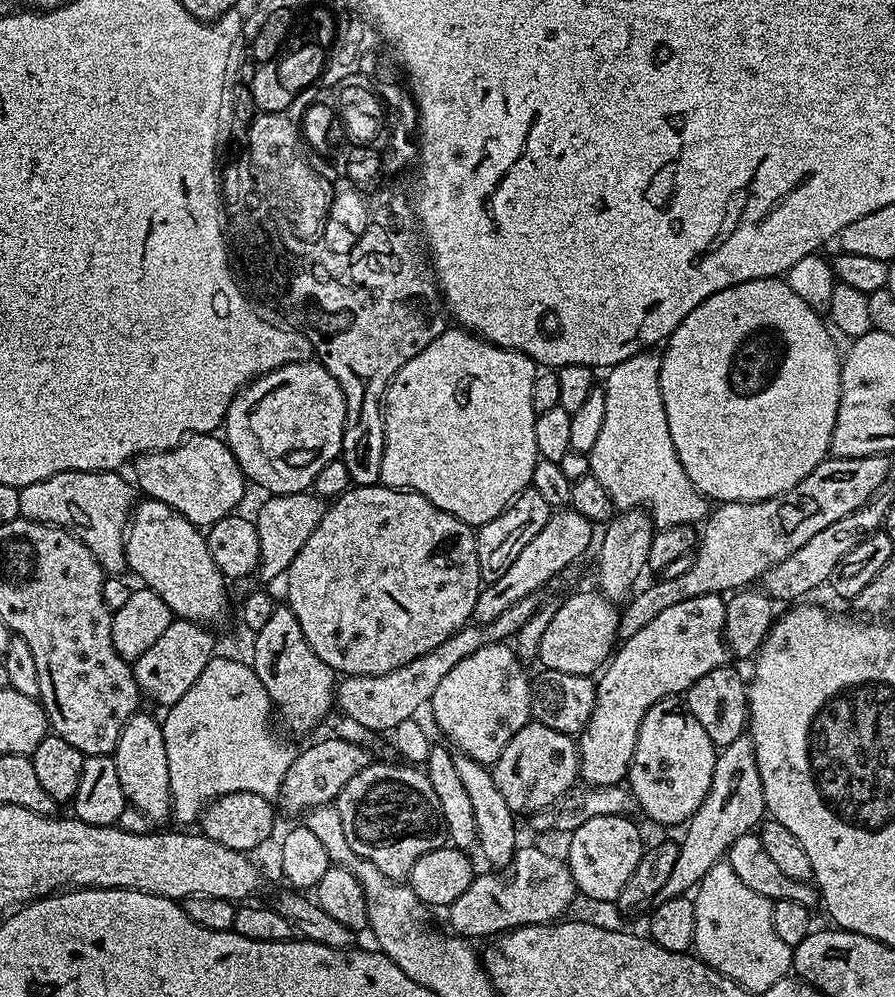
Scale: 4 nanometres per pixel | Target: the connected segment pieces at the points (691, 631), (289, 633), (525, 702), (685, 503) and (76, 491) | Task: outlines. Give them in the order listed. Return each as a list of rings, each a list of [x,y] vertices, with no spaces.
[[[723,595],[686,598],[686,602],[678,602],[662,610],[658,618],[653,618],[647,626],[642,626],[642,630],[638,630],[638,634],[623,641],[615,649],[610,663],[599,677],[590,722],[578,736],[580,776],[585,785],[620,784],[628,775],[634,746],[638,742],[638,730],[642,726],[646,710],[650,710],[654,702],[687,693],[691,684],[702,678],[702,674],[710,674],[710,670],[723,668],[729,663],[730,653],[728,645],[724,642],[725,603]]]
[[[277,606],[266,618],[266,626],[255,632],[254,662],[252,669],[258,674],[266,694],[272,699],[275,715],[292,732],[308,732],[316,728],[334,708],[334,693],[338,683],[337,673],[333,672],[306,642],[298,618],[286,606]]]
[[[507,643],[487,644],[482,650],[474,650],[474,654],[462,658],[462,662],[438,682],[438,690],[434,690],[430,701],[432,716],[463,755],[491,766],[502,754],[506,742],[529,724],[532,684],[524,668]]]
[[[645,350],[618,362],[607,369],[608,376],[602,381],[606,394],[606,419],[594,446],[587,452],[590,462],[590,474],[610,494],[617,509],[643,509],[652,517],[657,529],[678,526],[679,524],[699,525],[709,515],[710,501],[703,496],[686,478],[686,470],[674,450],[674,438],[670,438],[670,426],[666,418],[666,406],[662,402],[660,385],[660,356],[655,351]]]
[[[119,471],[63,472],[42,482],[34,482],[20,489],[21,517],[66,529],[94,553],[105,573],[123,573],[126,568],[124,537],[134,512],[134,488],[120,475]]]

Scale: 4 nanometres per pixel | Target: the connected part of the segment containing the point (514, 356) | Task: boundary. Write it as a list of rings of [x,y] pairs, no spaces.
[[[445,327],[442,334],[438,334],[438,338],[434,338],[434,342],[430,342],[430,346],[426,346],[426,350],[422,350],[422,354],[414,354],[414,358],[410,358],[410,362],[406,362],[406,366],[402,366],[398,370],[398,374],[388,384],[388,391],[384,393],[384,453],[382,454],[382,474],[380,475],[380,483],[385,488],[399,488],[409,492],[417,492],[422,494],[434,506],[438,506],[442,510],[446,510],[450,514],[454,514],[462,522],[473,526],[479,526],[490,522],[490,518],[498,518],[498,514],[502,514],[510,506],[510,502],[514,502],[514,498],[521,490],[529,487],[533,483],[532,475],[536,472],[536,464],[538,465],[538,457],[536,454],[536,443],[534,442],[534,422],[536,421],[536,411],[534,406],[530,406],[530,389],[534,387],[534,378],[538,371],[536,361],[532,360],[526,354],[515,352],[512,348],[500,348],[497,344],[489,344],[488,341],[480,339],[479,336],[459,327]]]

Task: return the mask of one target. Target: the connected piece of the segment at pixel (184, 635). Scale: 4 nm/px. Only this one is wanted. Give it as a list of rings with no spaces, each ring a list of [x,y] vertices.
[[[173,619],[170,626],[166,626],[166,634],[146,650],[132,664],[132,673],[136,679],[136,685],[140,687],[141,693],[152,700],[157,700],[163,706],[171,706],[194,686],[198,674],[206,670],[206,662],[213,658],[217,637],[207,632],[203,623],[195,620]]]

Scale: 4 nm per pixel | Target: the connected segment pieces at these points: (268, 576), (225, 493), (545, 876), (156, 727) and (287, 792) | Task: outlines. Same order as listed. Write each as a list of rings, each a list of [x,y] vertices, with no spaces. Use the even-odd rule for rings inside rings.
[[[296,492],[294,495],[267,497],[255,513],[256,529],[258,530],[258,546],[260,547],[260,566],[258,576],[264,580],[276,580],[285,575],[294,562],[298,550],[306,546],[306,538],[314,534],[314,526],[322,522],[322,514],[327,505],[312,492]]]
[[[216,434],[189,436],[184,443],[165,452],[143,452],[136,457],[134,467],[135,487],[139,491],[141,488],[147,499],[166,502],[166,506],[178,510],[197,526],[211,526],[233,515],[244,500],[244,472],[227,443]]]
[[[537,846],[517,847],[512,855],[512,863],[508,865],[500,876],[473,875],[470,886],[446,909],[448,920],[452,923],[451,931],[461,938],[473,938],[472,936],[488,936],[495,938],[502,932],[519,928],[526,924],[550,924],[559,921],[565,915],[564,911],[578,900],[576,883],[570,874],[567,863],[558,857],[551,857],[543,853]]]
[[[144,710],[137,711],[131,716],[122,730],[116,743],[114,759],[118,766],[118,783],[122,786],[125,801],[145,816],[145,819],[168,818],[172,816],[172,795],[170,794],[170,766],[166,762],[166,742],[161,721],[152,716],[147,716]]]
[[[336,736],[330,737],[329,740],[320,740],[301,752],[299,749],[292,757],[290,770],[286,770],[284,775],[278,797],[278,804],[281,804],[279,807],[284,807],[288,812],[307,814],[313,808],[331,805],[346,786],[346,782],[350,782],[354,774],[367,768],[373,760],[374,756],[371,756],[362,745],[355,744],[352,740],[339,740]]]

